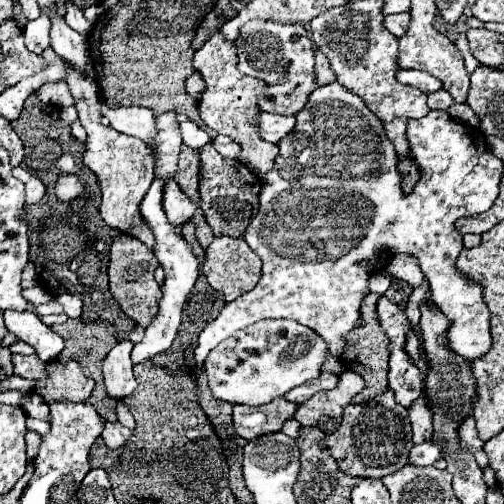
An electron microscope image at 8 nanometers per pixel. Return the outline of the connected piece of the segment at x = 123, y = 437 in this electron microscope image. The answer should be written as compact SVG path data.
M106 423L104 431L102 431L102 439L110 449L122 447L132 435L134 435L132 429L128 429L128 427L120 425L120 423Z

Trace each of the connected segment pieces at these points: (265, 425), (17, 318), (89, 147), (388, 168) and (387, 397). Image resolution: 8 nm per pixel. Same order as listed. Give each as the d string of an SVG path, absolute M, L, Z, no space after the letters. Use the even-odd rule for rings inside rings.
M276 397L266 405L248 407L248 405L234 405L234 427L236 433L244 439L258 439L268 433L276 433L282 425L294 417L298 403L292 403L284 397Z
M6 309L4 323L10 333L32 345L42 361L58 359L64 347L64 339L58 333L54 333L48 325L44 325L36 313Z
M68 67L68 87L76 99L75 106L80 123L88 133L84 165L92 169L98 177L98 185L102 191L102 203L100 203L102 219L106 221L106 225L136 237L138 241L142 241L146 247L152 249L156 245L156 239L152 235L150 225L142 219L138 207L154 179L154 157L138 139L118 133L111 126L100 125L100 107L96 103L96 83L88 83L88 79L84 79L82 75L76 75L76 71Z
M340 83L322 85L312 91L308 107L296 115L292 135L278 143L280 155L276 157L276 167L262 177L260 211L244 235L244 241L262 259L262 277L252 291L228 303L220 315L204 327L194 351L198 367L220 341L262 319L292 319L316 329L324 339L328 339L330 353L340 359L346 349L346 335L362 323L360 303L370 293L368 279L372 277L372 265L374 269L384 269L396 253L406 253L418 259L418 265L430 283L432 301L450 319L450 327L446 331L448 349L466 363L474 363L490 351L490 311L484 303L482 289L456 269L456 259L464 245L462 235L454 229L454 221L464 215L484 213L494 205L498 197L502 161L486 147L486 139L480 129L452 119L446 111L430 111L422 119L412 119L408 125L408 141L410 153L420 167L420 181L414 191L406 195L400 191L402 175L398 175L394 145L386 135L384 123L368 111L364 99L350 89L340 87ZM368 179L376 183L372 191L368 191ZM368 195L396 195L394 217L368 217Z
M390 389L368 403L350 403L348 411L344 409L340 427L324 439L324 445L332 451L332 457L340 463L344 473L360 477L386 477L408 463L408 453L414 447L406 407L396 403Z

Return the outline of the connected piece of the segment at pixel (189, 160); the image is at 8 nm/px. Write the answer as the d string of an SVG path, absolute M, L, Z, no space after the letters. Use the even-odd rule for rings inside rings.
M182 147L180 157L178 157L178 171L174 175L176 183L180 185L182 191L186 191L186 195L190 199L194 199L198 203L200 199L200 183L198 183L198 153L190 147Z

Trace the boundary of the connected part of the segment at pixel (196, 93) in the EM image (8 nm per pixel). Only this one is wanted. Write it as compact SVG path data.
M194 71L194 73L186 79L186 91L188 91L188 95L190 95L192 99L200 101L200 95L204 93L204 79L200 77L198 71Z

